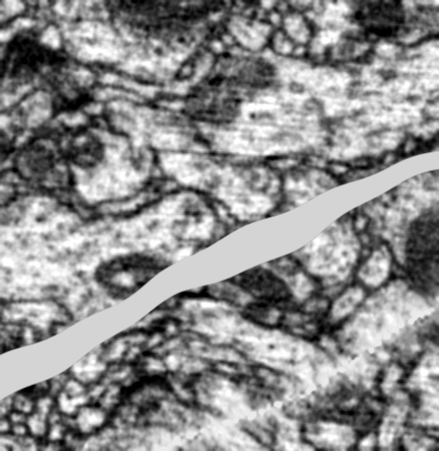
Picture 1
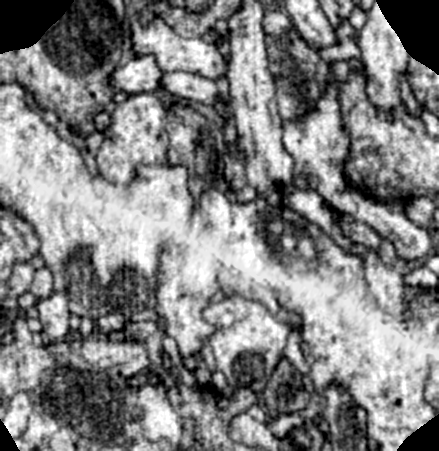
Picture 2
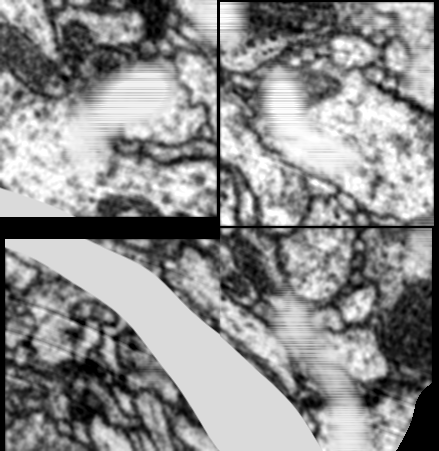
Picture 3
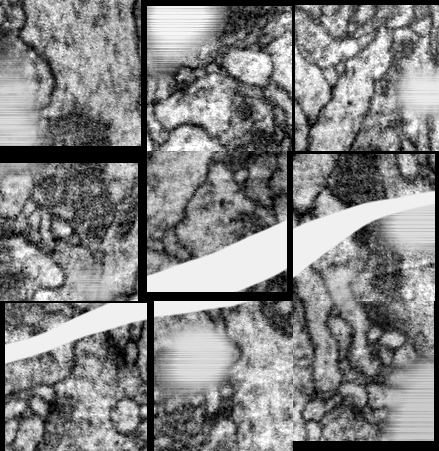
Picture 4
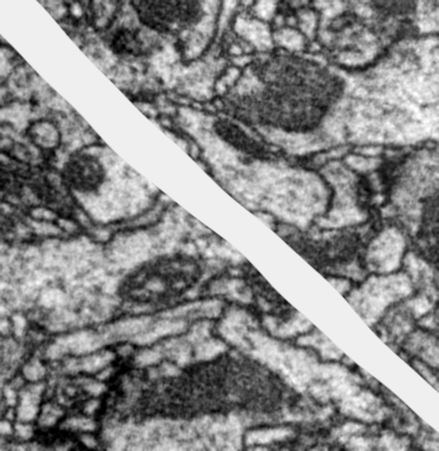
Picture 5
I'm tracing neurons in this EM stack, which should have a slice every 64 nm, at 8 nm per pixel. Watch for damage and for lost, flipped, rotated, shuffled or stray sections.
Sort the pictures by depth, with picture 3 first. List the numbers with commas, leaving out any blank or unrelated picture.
3, 1, 2, 4, 5

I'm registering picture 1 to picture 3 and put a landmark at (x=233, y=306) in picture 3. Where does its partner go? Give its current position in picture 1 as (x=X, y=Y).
(x=263, y=334)

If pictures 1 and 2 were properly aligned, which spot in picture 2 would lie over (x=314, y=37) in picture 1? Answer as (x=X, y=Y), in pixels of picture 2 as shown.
(x=16, y=260)

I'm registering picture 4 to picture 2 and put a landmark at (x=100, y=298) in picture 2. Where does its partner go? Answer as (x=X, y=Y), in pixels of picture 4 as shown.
(x=61, y=202)

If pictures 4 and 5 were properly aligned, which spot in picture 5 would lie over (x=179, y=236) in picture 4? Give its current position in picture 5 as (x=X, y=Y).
(x=170, y=209)

